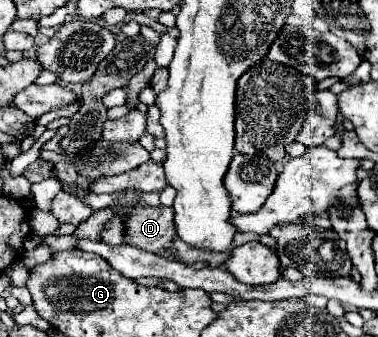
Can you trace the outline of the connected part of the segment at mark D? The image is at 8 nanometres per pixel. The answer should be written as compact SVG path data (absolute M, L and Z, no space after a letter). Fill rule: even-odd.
M143 203L125 205L125 243L131 247L139 247L143 251L167 251L173 247L173 239L177 237L173 223L173 207L149 207Z

